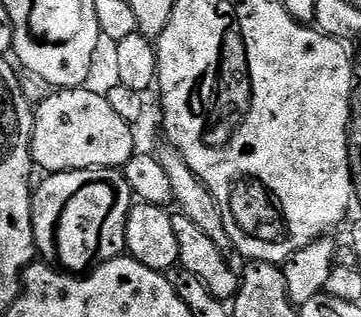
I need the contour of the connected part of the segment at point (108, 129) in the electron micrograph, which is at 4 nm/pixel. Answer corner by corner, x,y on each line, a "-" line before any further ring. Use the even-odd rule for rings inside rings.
92,88
77,90
56,89
40,106
34,107
35,127
31,137
31,160
47,174
60,174
66,170
102,170
104,168
122,168
137,153
132,123
121,120
109,100

